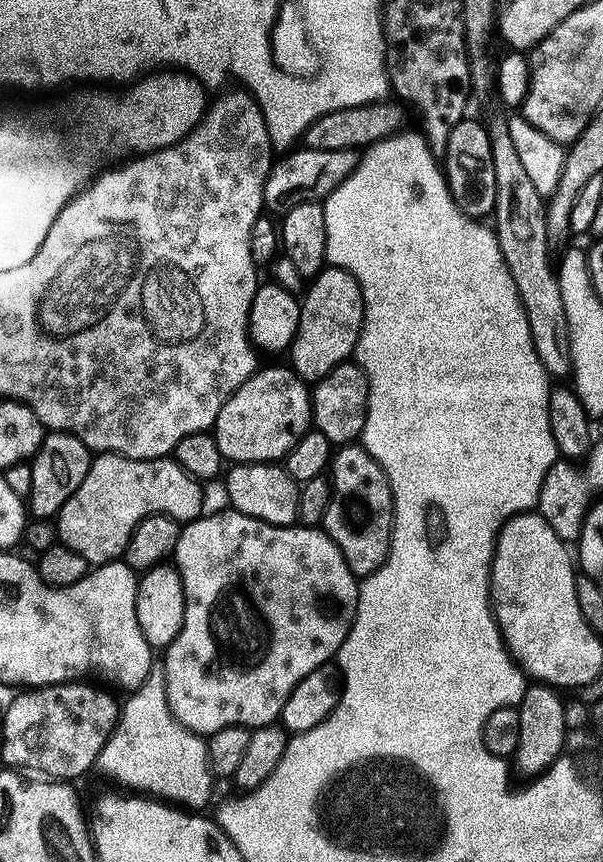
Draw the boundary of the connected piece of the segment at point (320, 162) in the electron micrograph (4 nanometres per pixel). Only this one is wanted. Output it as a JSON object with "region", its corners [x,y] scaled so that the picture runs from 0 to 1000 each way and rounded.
{"region":[[[499,171],[498,176],[484,176],[473,186],[459,184],[444,203],[438,222],[438,240],[453,252],[468,253],[478,242],[502,237],[536,234],[587,202],[599,182],[580,174],[514,174]]]}

